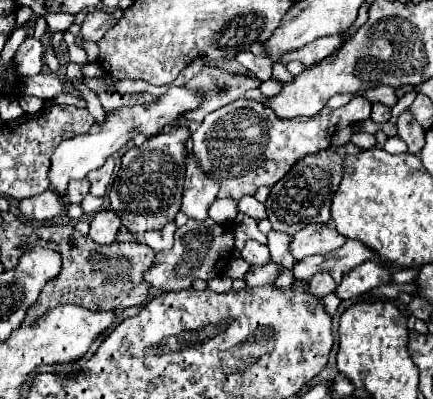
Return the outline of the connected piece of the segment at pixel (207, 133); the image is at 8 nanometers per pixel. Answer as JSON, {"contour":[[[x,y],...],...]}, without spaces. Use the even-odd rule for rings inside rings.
{"contour":[[[353,96],[353,100],[347,106],[341,108],[323,108],[321,114],[313,118],[291,118],[291,120],[279,120],[275,112],[267,106],[263,106],[257,100],[235,100],[211,114],[205,116],[201,126],[191,134],[193,142],[193,156],[201,168],[201,172],[207,178],[213,178],[219,182],[219,194],[217,198],[231,198],[241,200],[243,196],[253,196],[259,186],[273,186],[277,180],[281,180],[291,166],[303,158],[305,154],[317,154],[319,150],[325,150],[331,144],[331,136],[345,126],[353,126],[371,114],[371,102],[363,96]]]}

